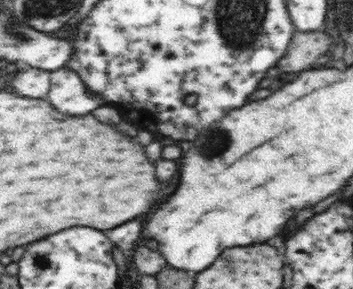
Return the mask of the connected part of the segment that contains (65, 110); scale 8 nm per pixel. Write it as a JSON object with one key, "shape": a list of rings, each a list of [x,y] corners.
{"shape":[[[66,66],[50,73],[50,92],[48,92],[48,100],[50,104],[62,112],[62,114],[70,114],[70,116],[84,116],[100,106],[104,106],[91,90],[86,90],[87,86],[80,78],[79,74],[73,72],[71,68]]]}

